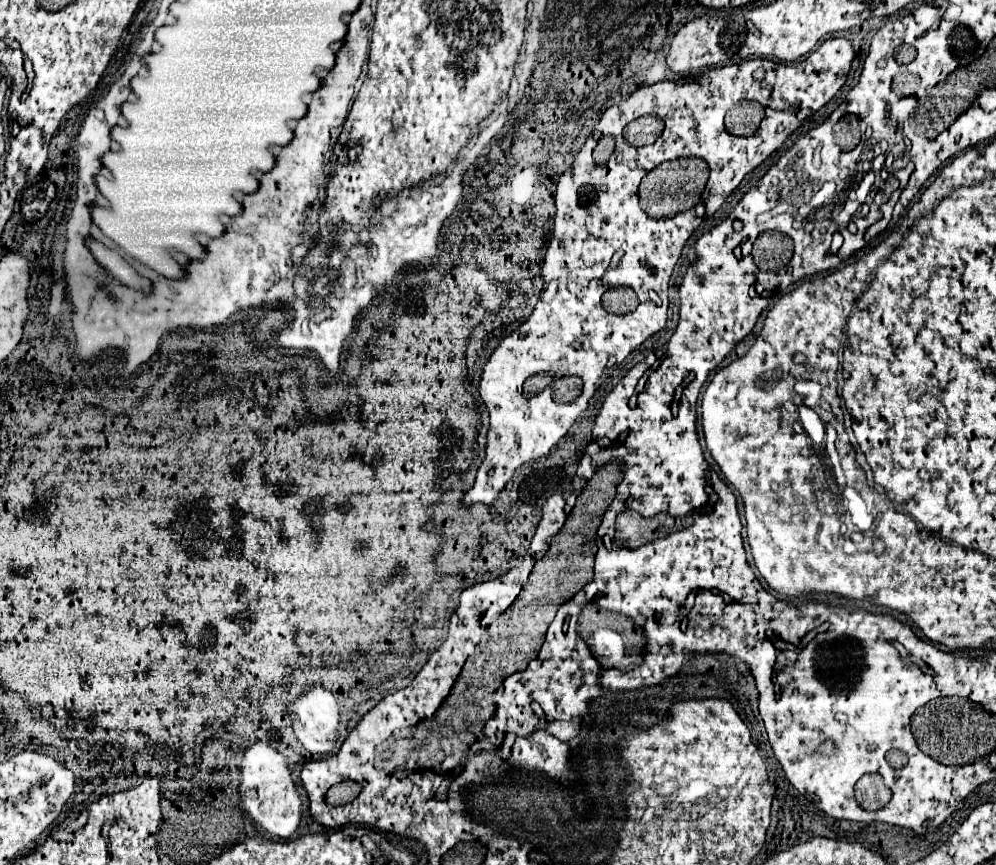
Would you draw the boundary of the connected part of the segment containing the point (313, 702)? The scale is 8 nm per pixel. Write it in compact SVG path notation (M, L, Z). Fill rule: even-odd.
M310 685L294 697L290 705L294 735L312 755L330 753L338 741L338 705L334 695L322 685Z

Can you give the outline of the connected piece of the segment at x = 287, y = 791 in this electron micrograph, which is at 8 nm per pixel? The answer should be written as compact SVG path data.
M258 741L242 751L238 769L240 769L238 795L246 813L252 817L254 823L266 829L272 837L288 839L300 825L302 797L296 791L296 785L292 781L292 775L286 765L286 757L274 751L268 743Z

